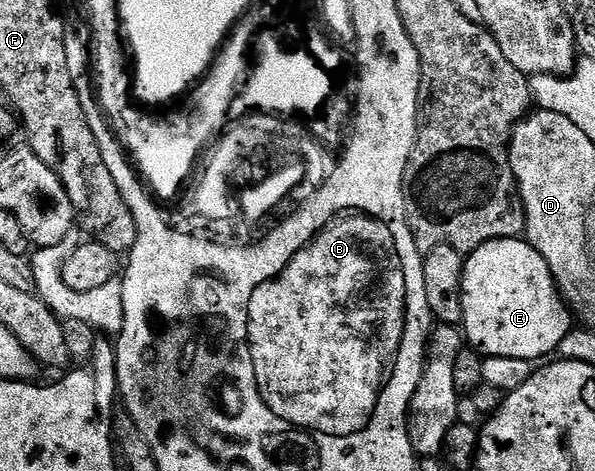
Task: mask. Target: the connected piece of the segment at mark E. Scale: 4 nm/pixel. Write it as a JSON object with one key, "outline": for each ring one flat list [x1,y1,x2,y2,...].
{"outline":[[521,237,492,239,468,252,461,282,461,304,464,342,482,356,541,361,552,356,563,337,575,327,569,304,561,298,547,261]]}

